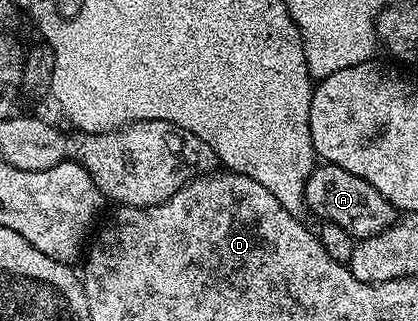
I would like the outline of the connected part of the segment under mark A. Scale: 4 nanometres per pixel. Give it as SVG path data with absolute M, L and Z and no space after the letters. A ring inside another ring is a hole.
M325 163L319 164L310 173L306 181L304 205L319 217L319 222L336 224L353 239L376 235L392 227L400 217L399 210L395 209L391 201L385 201L380 191L372 187L372 183L360 179L360 175L352 175L352 171L344 171L344 167Z

